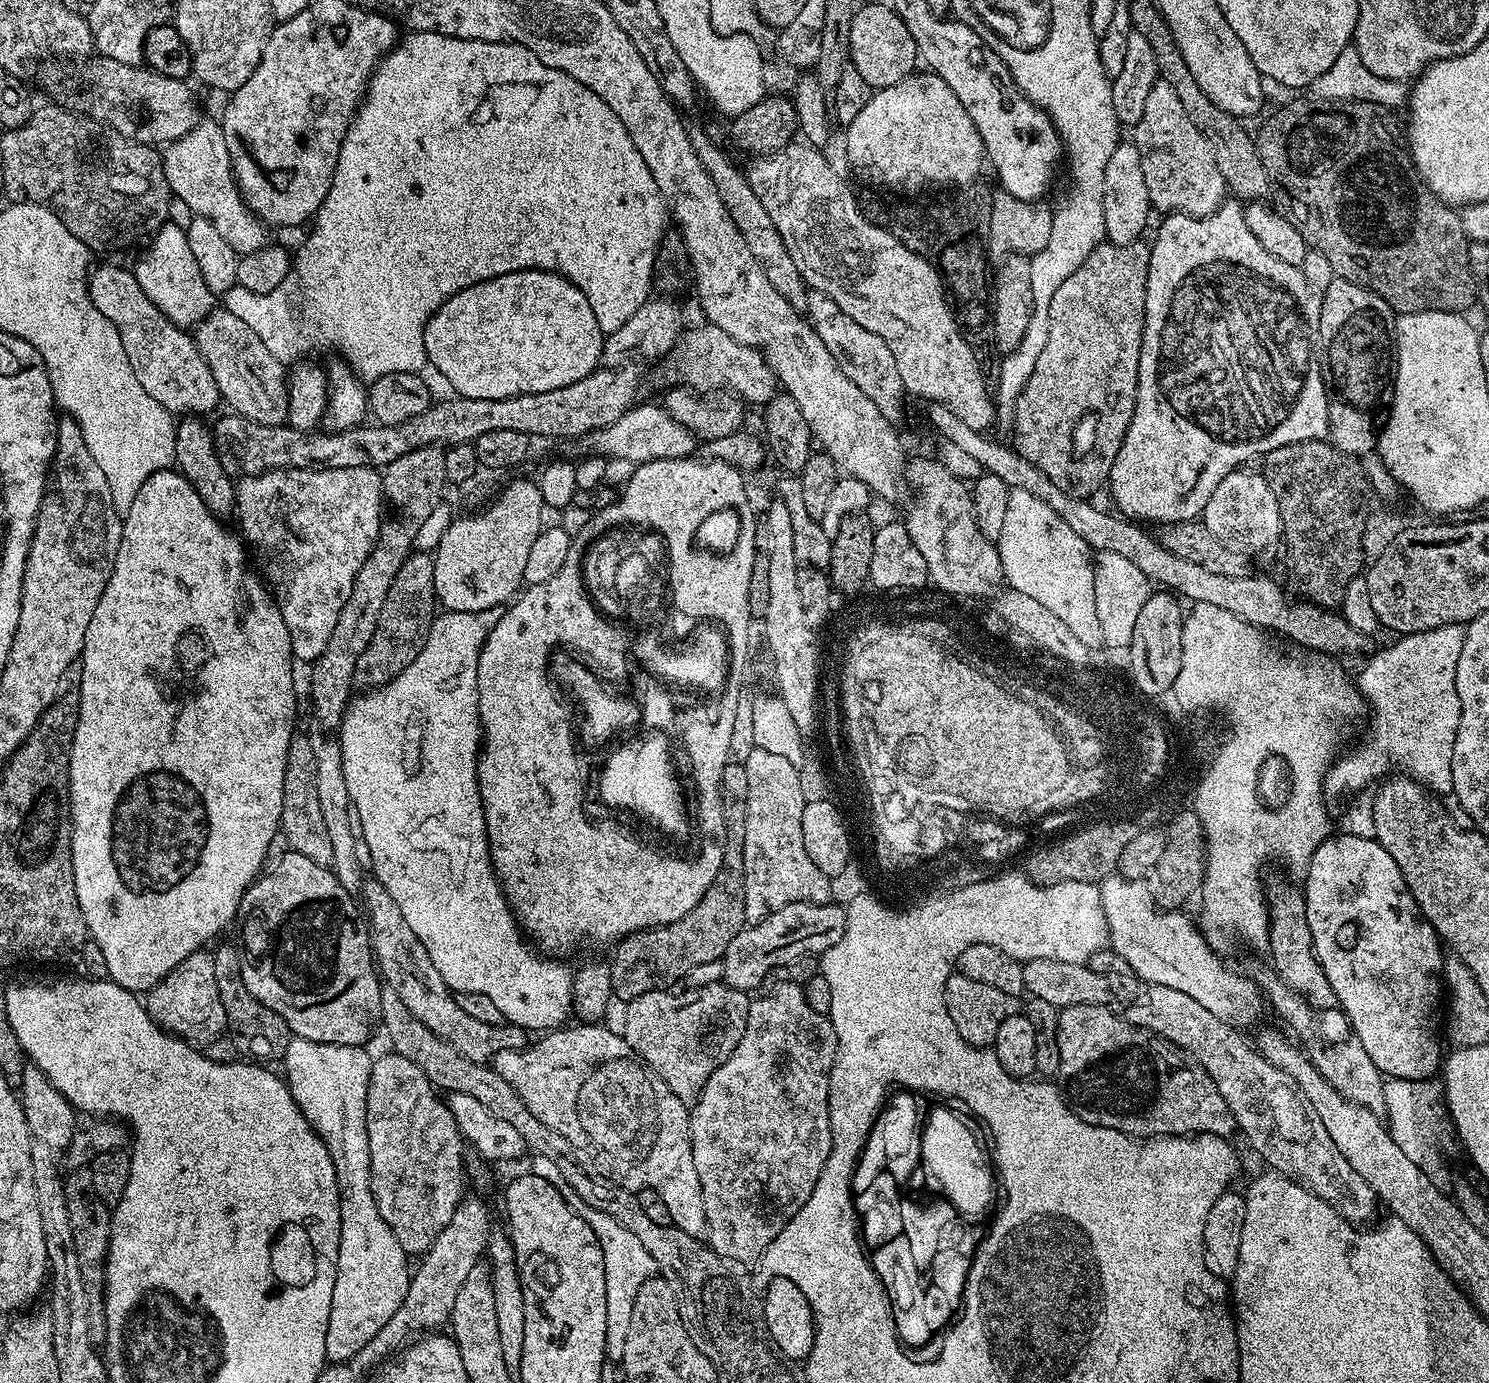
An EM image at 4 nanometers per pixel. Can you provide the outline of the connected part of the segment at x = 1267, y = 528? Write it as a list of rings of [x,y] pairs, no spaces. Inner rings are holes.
[[[1248,470],[1226,474],[1226,478],[1218,482],[1218,490],[1210,494],[1210,502],[1206,502],[1204,507],[1202,523],[1206,530],[1210,530],[1210,534],[1217,536],[1219,540],[1231,542],[1249,553],[1260,552],[1263,548],[1270,547],[1275,540],[1277,543],[1281,539],[1280,511],[1274,498],[1274,490],[1270,490],[1267,478],[1259,471],[1244,471]]]

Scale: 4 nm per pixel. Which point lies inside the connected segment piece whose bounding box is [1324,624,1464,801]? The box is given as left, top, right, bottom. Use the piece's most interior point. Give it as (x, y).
(1411, 686)

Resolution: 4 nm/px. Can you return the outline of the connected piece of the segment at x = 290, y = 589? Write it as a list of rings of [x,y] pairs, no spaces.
[[[275,468],[273,472],[243,477],[236,484],[234,512],[237,517],[240,515],[239,531],[274,593],[297,661],[317,660],[322,650],[326,650],[326,642],[330,642],[330,634],[334,634],[334,625],[338,623],[338,614],[342,614],[342,606],[346,606],[346,598],[350,598],[354,578],[380,536],[380,504],[382,476],[374,468]]]

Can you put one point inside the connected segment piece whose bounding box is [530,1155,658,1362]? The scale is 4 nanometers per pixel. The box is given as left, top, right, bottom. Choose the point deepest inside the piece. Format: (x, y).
(627, 1264)

